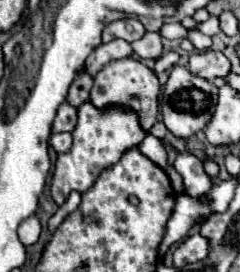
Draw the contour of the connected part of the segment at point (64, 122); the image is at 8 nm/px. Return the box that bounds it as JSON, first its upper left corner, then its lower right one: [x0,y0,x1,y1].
[52,102,76,134]

